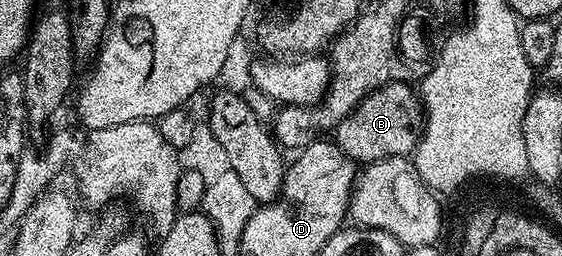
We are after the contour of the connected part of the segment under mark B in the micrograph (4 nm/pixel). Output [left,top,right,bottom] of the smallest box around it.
[333,83,423,165]

